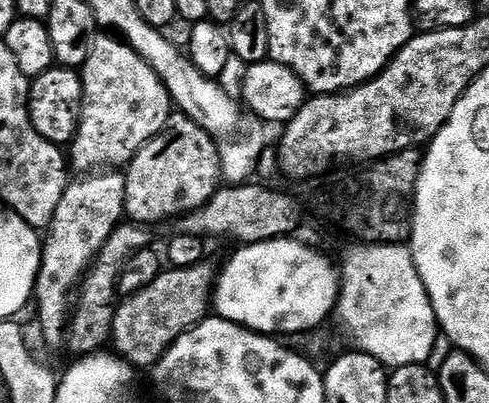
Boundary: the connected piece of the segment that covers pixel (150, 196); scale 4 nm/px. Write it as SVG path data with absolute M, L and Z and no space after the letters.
M173 112L161 132L133 156L133 160L125 167L125 214L132 222L138 222L148 228L154 227L154 222L167 222L182 218L184 214L191 214L201 208L221 188L222 166L219 159L219 145L201 124L189 120L189 116Z

